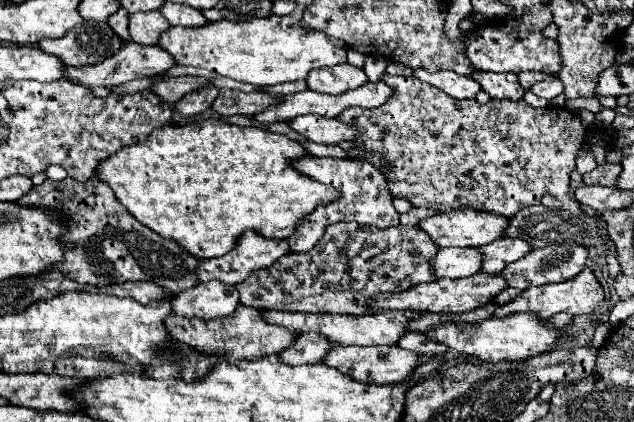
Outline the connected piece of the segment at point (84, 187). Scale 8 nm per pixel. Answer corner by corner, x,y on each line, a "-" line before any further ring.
95,176
87,182
77,182
73,178
65,178
61,182
45,180
41,186
35,186
29,194
25,194
19,204
65,214
67,232
61,236
61,244
67,246
73,242
73,248
65,248
65,260
53,264
53,268
77,284
103,288
115,282
121,284
129,280
147,280
161,284
171,292
181,292
199,284
197,276
193,276
193,268
201,260
177,248
173,240
165,242
153,230
133,220
133,216
129,216
129,212
117,204
113,190
107,184
101,184

